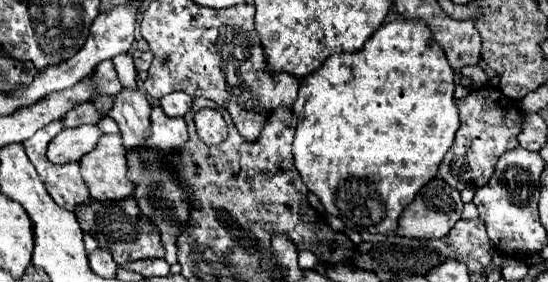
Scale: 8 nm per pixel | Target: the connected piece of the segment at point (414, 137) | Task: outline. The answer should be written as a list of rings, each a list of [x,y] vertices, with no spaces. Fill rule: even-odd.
[[[391,20],[387,24],[383,24],[367,42],[361,50],[353,52],[353,54],[335,54],[329,56],[321,68],[317,68],[315,72],[311,72],[309,76],[305,76],[301,80],[301,88],[299,88],[299,96],[293,104],[293,112],[297,116],[297,132],[295,132],[295,140],[293,140],[293,158],[295,158],[295,168],[301,174],[305,186],[319,196],[321,204],[325,206],[325,210],[337,218],[341,218],[345,222],[347,228],[355,230],[355,232],[371,232],[371,234],[389,234],[397,228],[397,220],[401,216],[401,212],[405,210],[407,204],[411,204],[411,200],[417,196],[417,192],[435,178],[437,168],[443,160],[443,156],[447,154],[447,150],[453,144],[455,132],[459,128],[459,114],[457,114],[457,106],[453,100],[453,92],[455,92],[455,70],[449,66],[447,56],[443,52],[443,48],[439,44],[433,42],[431,30],[427,28],[427,24],[423,20]]]

